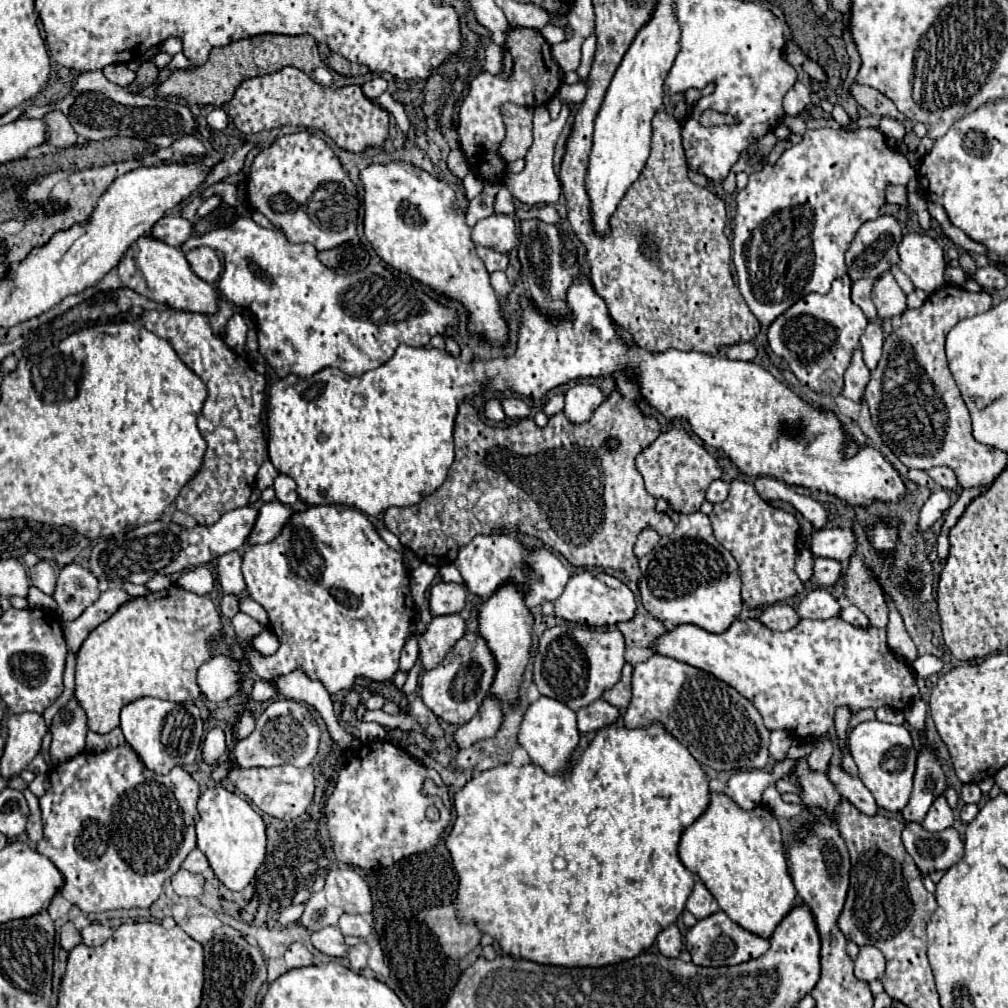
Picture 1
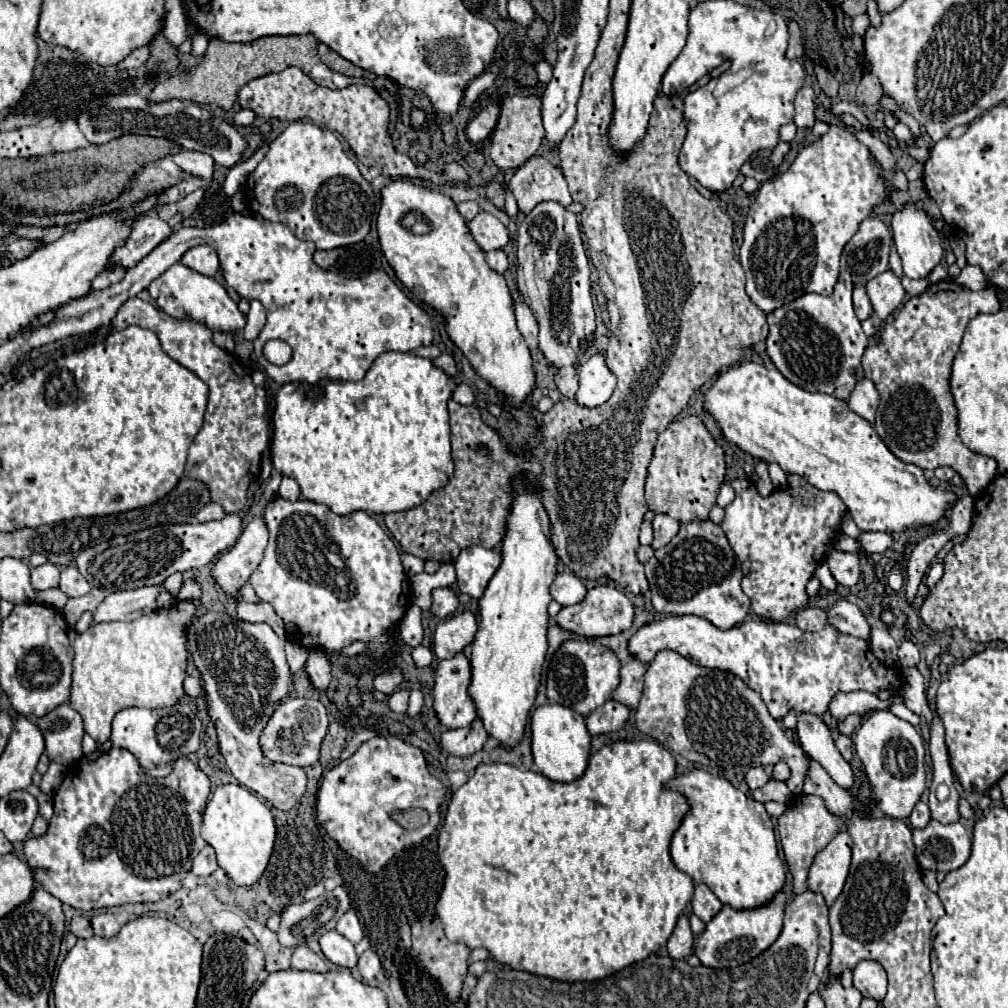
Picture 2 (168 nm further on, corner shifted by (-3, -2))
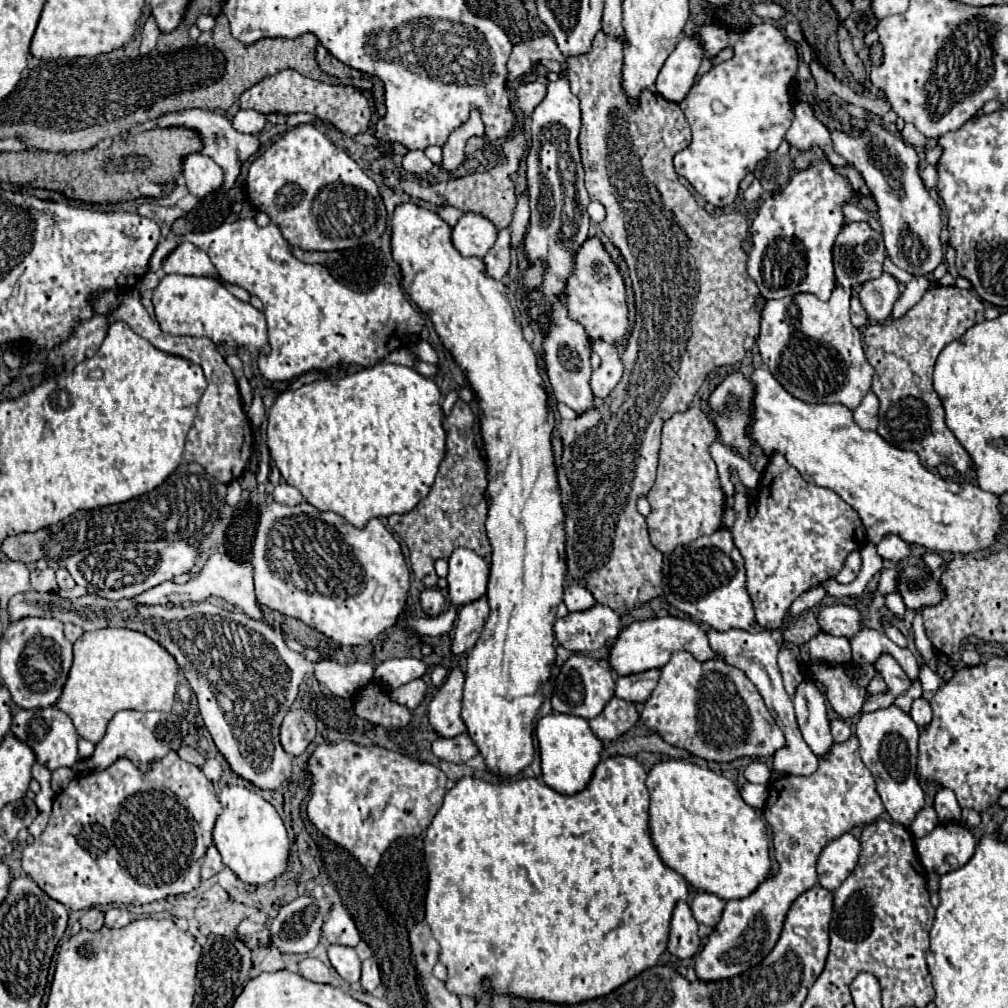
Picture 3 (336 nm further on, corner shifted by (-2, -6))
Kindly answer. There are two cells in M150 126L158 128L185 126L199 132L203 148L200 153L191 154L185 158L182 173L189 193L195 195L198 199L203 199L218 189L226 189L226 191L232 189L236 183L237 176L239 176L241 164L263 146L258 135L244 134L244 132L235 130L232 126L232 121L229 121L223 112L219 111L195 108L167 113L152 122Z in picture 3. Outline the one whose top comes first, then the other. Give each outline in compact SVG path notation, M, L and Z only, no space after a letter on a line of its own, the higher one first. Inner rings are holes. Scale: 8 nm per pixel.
M188 109L178 112L167 113L164 116L160 116L158 120L151 123L152 127L158 128L170 128L170 126L185 126L191 128L197 132L202 138L203 148L200 153L205 156L209 156L216 164L222 168L223 171L223 184L222 189L229 191L236 183L237 176L241 170L241 164L247 161L249 156L254 155L260 149L262 143L260 142L258 135L244 134L235 130L232 126L232 121L227 119L223 112L210 111L202 109Z
M201 153L185 158L182 175L189 193L203 199L210 193L222 189L223 171L214 160Z

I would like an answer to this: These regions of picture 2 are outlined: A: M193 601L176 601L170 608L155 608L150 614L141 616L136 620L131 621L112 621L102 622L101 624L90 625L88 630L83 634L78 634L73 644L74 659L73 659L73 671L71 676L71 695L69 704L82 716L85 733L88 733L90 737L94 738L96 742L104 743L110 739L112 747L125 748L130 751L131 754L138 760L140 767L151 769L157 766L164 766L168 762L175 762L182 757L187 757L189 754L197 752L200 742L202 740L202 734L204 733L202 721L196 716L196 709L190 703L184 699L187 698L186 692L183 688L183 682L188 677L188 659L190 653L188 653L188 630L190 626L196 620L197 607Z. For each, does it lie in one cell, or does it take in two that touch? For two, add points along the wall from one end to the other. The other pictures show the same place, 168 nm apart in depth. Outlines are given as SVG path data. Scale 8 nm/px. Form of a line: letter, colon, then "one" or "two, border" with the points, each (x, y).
A: two, border (183, 700), (181, 699), (171, 705), (157, 708), (125, 707), (111, 721), (110, 738)

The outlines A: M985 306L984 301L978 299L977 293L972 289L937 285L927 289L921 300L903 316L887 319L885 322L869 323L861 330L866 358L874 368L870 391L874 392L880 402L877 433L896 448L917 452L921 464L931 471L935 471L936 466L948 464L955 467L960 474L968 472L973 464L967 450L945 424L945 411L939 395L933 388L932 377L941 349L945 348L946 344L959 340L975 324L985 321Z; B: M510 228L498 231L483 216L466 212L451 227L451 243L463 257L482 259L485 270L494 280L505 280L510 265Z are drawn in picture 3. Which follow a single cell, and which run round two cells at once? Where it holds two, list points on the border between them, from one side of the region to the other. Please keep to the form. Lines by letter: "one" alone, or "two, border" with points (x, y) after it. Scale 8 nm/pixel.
A: one
B: two, border (498, 231), (492, 246), (483, 258)

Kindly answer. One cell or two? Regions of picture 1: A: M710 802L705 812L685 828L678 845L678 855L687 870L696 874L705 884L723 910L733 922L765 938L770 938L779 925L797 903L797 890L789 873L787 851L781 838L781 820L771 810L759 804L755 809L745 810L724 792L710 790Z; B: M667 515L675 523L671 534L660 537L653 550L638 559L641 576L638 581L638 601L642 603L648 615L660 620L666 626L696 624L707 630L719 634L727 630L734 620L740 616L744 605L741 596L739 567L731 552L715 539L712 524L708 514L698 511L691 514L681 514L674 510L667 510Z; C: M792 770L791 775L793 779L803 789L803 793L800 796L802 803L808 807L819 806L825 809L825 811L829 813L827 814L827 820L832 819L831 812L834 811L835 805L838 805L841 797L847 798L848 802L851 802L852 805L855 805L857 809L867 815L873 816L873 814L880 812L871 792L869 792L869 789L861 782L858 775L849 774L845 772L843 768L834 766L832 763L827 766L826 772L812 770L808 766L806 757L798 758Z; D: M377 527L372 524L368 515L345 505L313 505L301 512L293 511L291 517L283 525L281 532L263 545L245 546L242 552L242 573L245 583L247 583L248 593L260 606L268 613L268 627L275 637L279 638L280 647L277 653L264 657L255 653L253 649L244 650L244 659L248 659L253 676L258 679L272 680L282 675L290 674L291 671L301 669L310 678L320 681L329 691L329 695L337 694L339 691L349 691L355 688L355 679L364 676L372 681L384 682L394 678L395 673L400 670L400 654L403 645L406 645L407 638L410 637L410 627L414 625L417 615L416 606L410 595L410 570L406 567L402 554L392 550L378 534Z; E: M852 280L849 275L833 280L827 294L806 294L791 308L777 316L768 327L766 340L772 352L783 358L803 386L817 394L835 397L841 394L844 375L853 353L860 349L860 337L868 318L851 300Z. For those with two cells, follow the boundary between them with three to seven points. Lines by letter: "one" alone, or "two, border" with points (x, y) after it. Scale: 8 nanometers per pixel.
A: one
B: one
C: two, border (826, 772), (826, 777), (841, 796)
D: one
E: one

